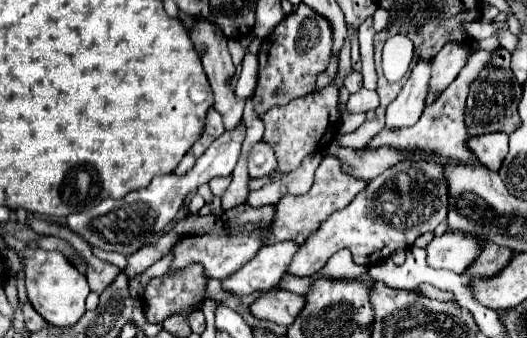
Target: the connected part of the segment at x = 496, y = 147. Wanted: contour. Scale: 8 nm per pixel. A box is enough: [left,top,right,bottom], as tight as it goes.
[471,133,509,171]

